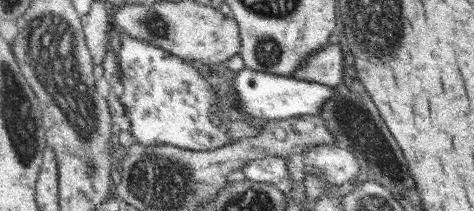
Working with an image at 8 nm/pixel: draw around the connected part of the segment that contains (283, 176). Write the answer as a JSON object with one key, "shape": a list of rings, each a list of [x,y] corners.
{"shape":[[[265,155],[261,159],[251,159],[241,167],[240,177],[255,182],[269,183],[288,190],[291,176],[287,171],[287,162],[277,155]]]}

